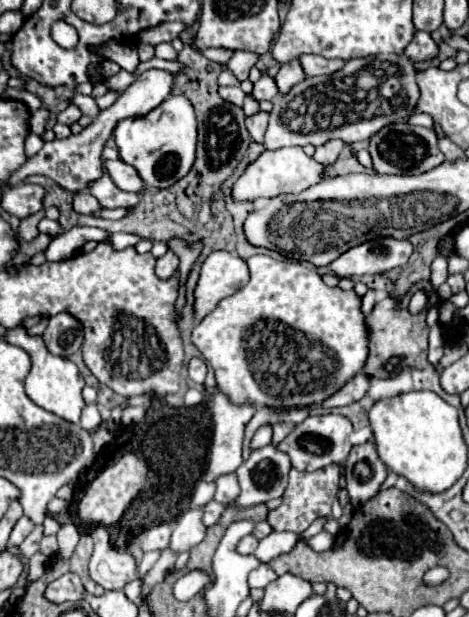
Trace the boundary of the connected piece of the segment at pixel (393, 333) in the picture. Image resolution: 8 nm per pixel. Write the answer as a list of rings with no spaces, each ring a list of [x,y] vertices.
[[[421,281],[412,287],[412,291],[402,299],[398,311],[394,311],[394,301],[390,297],[376,303],[370,315],[366,315],[364,323],[368,327],[368,361],[364,365],[364,375],[370,379],[386,379],[398,373],[402,367],[424,367],[426,351],[428,351],[428,325],[426,311],[412,315],[408,311],[412,295],[419,289],[430,293],[430,281]]]

